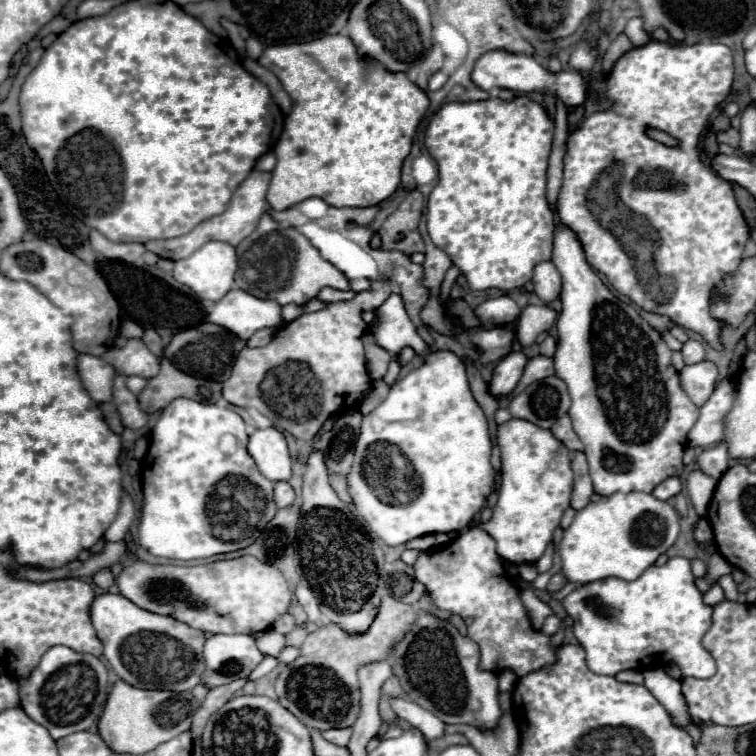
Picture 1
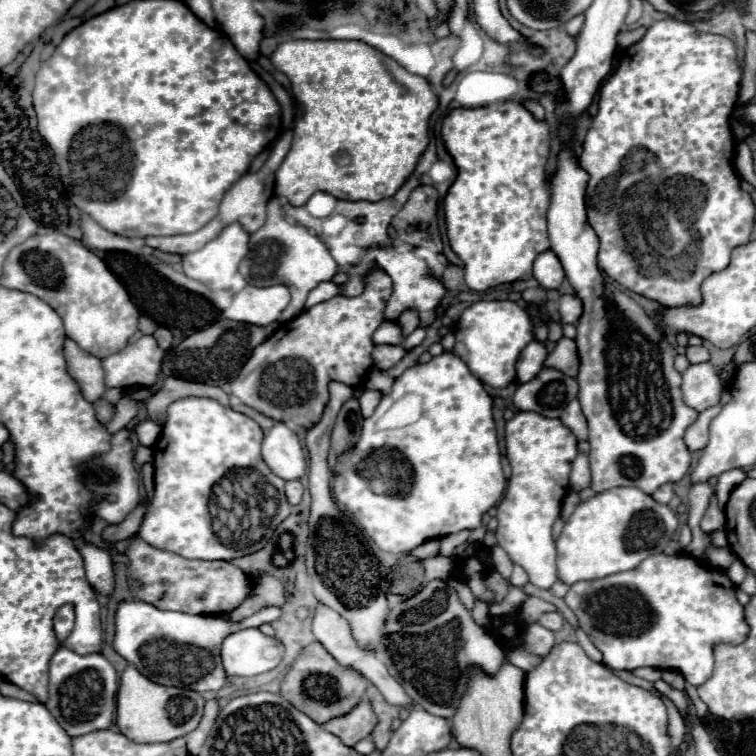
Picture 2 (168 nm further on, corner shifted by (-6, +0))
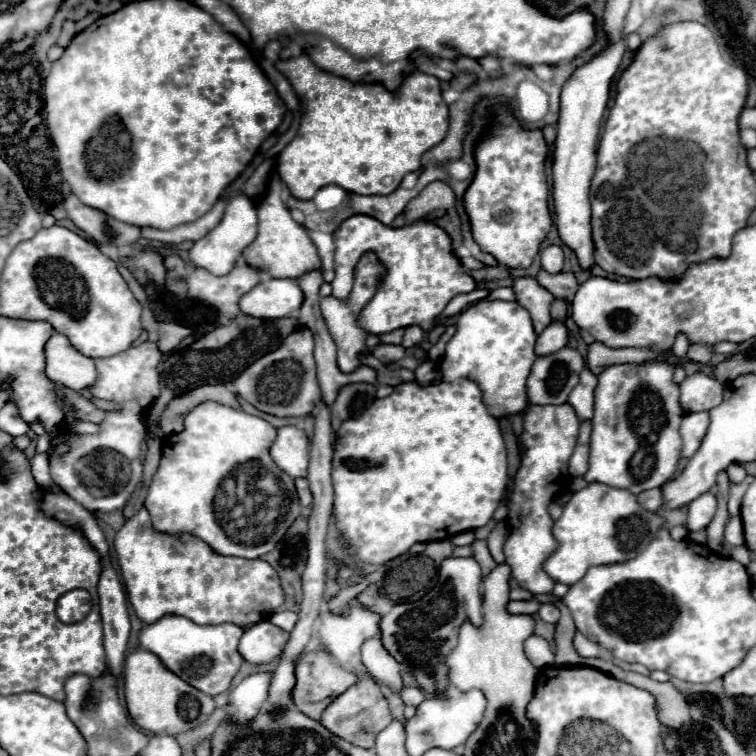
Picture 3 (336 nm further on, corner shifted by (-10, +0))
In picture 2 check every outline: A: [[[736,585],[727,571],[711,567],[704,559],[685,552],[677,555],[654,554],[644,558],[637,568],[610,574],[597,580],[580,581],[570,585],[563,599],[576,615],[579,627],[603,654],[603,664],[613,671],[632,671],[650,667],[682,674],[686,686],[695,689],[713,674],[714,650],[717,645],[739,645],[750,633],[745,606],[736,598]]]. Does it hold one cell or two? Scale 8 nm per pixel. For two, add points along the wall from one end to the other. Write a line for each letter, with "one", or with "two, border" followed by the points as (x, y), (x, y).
A: one

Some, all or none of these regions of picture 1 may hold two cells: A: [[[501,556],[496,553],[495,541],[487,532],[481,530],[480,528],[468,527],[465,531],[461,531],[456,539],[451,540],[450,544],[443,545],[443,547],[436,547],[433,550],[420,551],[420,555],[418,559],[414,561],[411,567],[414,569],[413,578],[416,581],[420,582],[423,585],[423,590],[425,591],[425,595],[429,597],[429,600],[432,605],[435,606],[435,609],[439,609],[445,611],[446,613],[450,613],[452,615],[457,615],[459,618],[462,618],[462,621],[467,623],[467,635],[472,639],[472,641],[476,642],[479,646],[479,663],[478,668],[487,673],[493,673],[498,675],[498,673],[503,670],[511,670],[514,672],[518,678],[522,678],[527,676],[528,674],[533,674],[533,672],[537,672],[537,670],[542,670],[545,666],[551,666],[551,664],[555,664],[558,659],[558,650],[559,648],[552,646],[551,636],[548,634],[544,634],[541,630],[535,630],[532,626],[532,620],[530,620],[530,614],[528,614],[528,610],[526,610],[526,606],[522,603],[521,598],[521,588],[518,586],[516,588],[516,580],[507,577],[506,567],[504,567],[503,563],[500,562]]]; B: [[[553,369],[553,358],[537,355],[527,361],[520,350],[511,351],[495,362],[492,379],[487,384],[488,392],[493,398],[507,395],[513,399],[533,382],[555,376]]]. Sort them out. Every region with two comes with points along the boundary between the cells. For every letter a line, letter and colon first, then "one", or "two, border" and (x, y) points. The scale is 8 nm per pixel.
A: one
B: two, border (527, 361), (516, 385), (507, 395)

